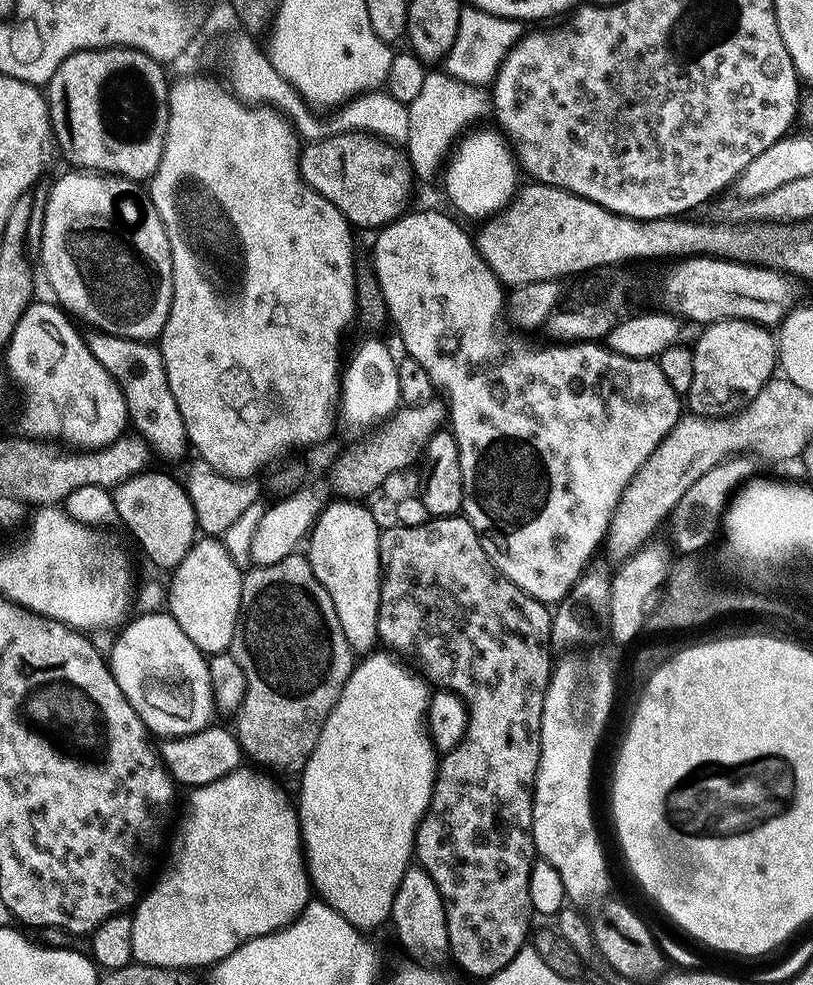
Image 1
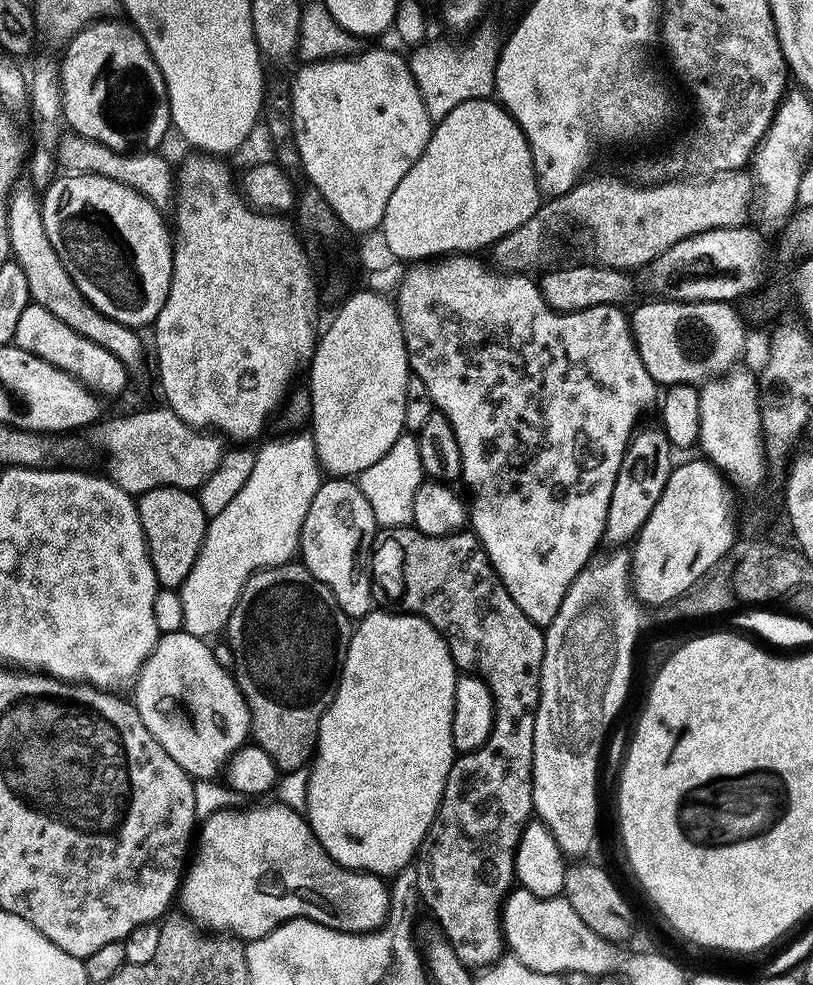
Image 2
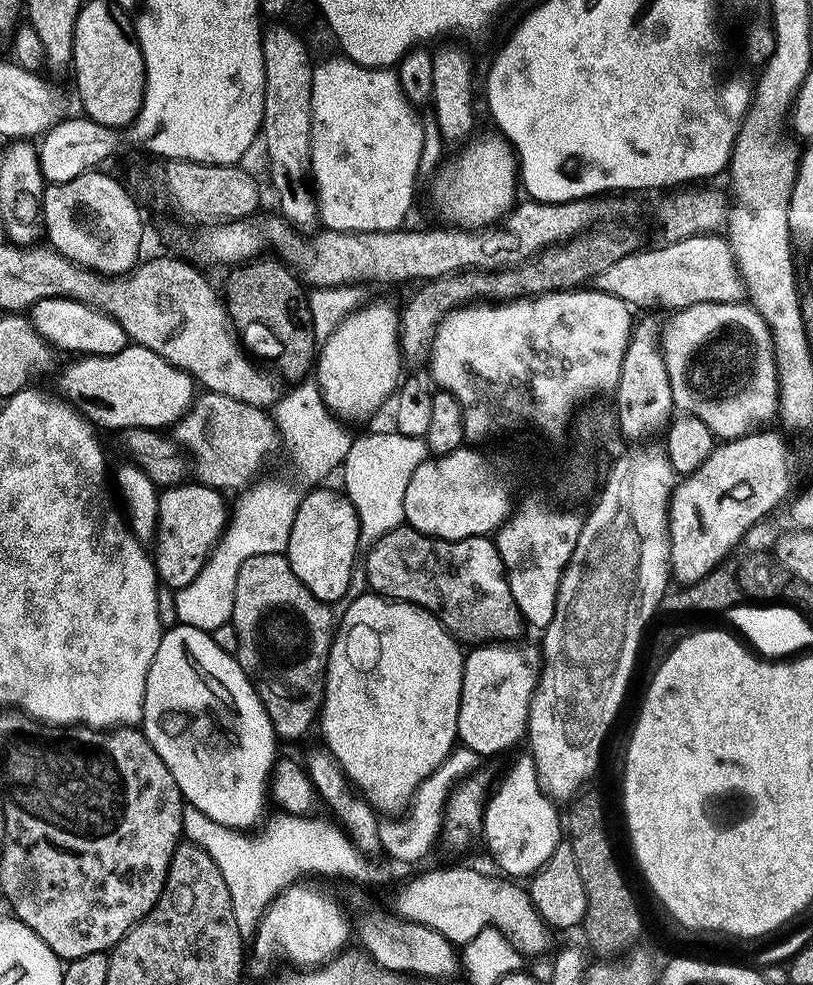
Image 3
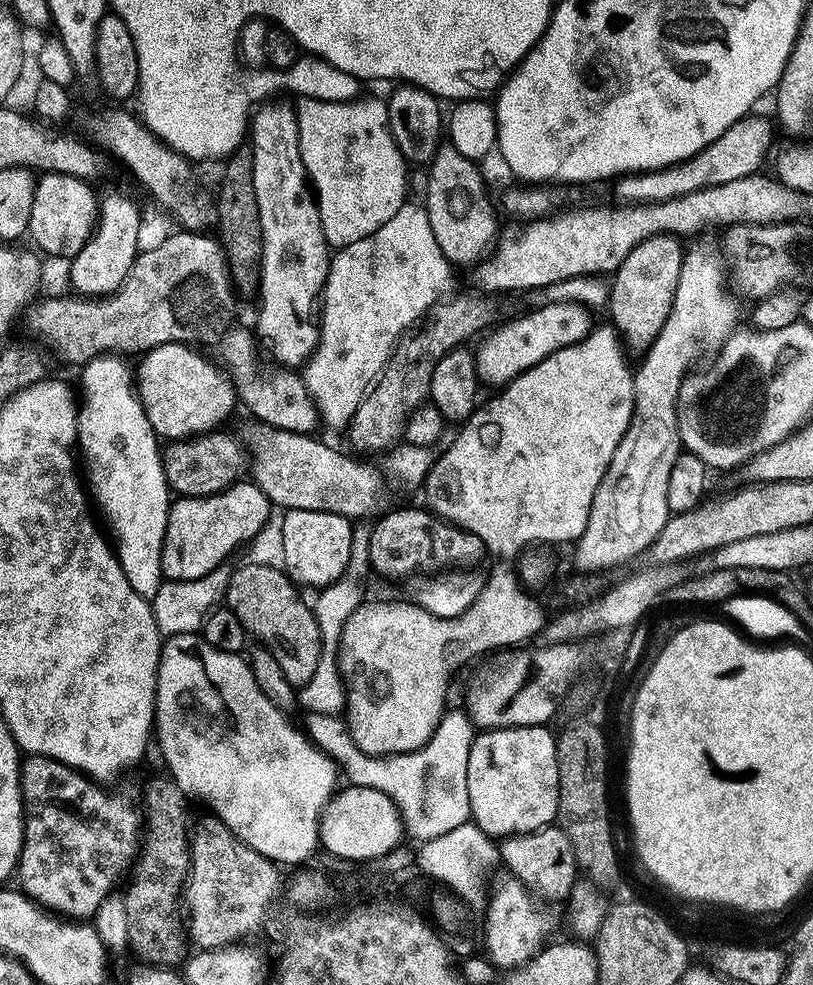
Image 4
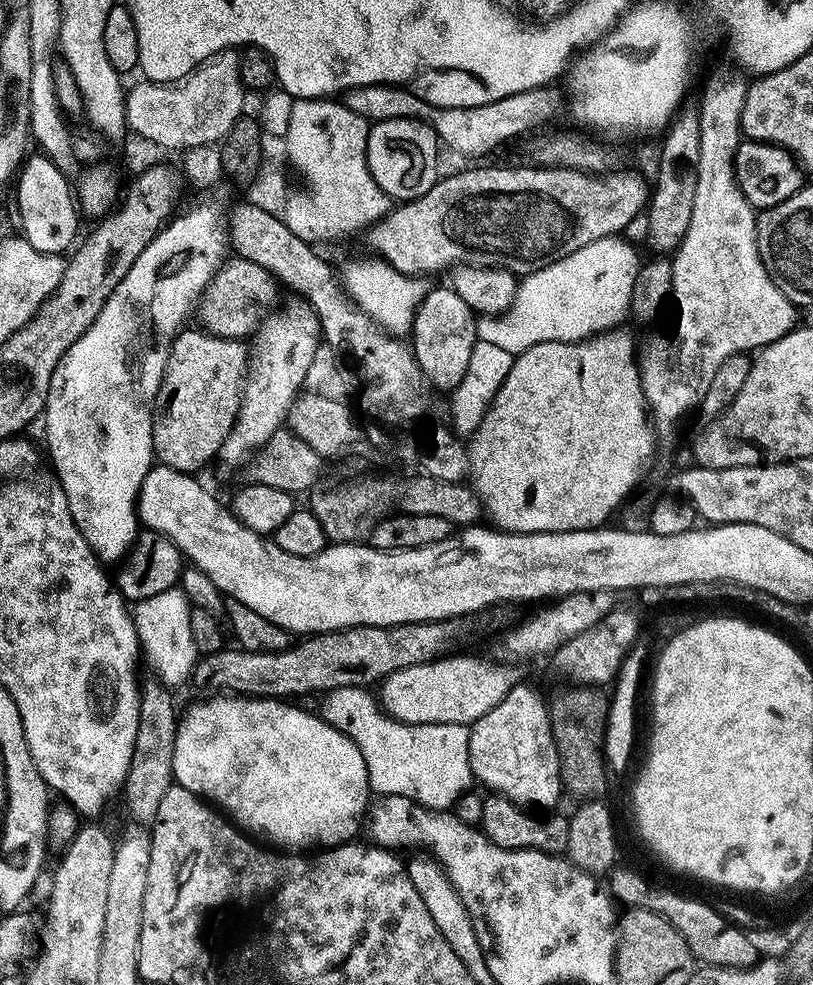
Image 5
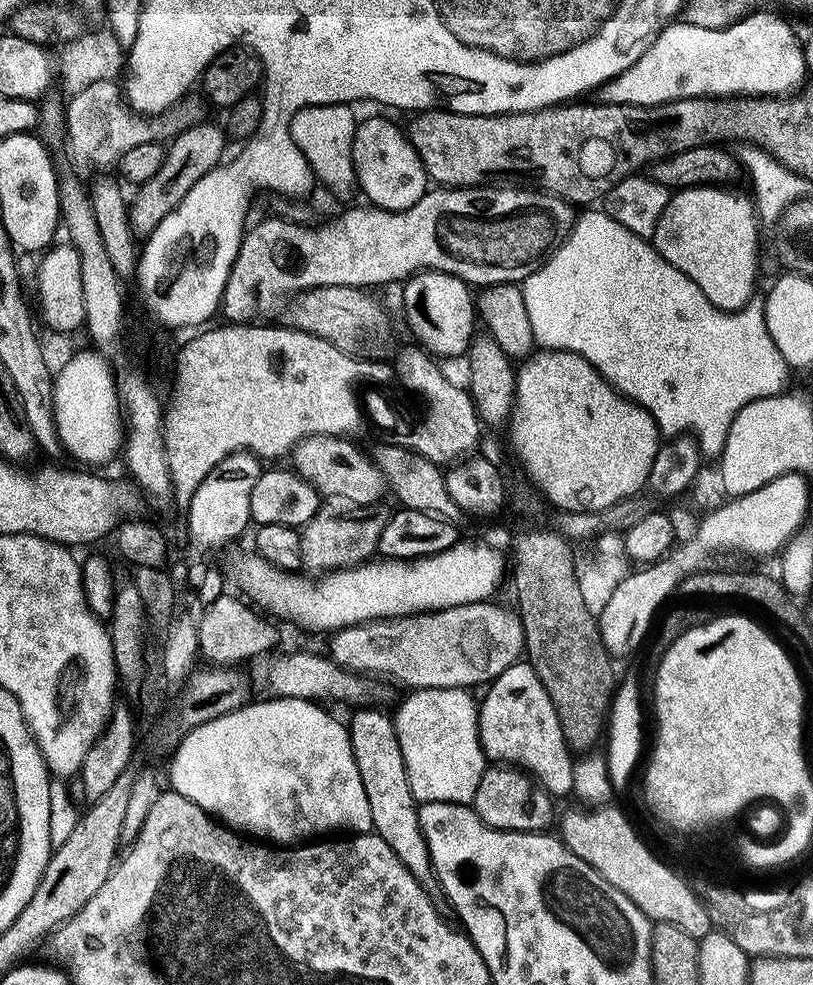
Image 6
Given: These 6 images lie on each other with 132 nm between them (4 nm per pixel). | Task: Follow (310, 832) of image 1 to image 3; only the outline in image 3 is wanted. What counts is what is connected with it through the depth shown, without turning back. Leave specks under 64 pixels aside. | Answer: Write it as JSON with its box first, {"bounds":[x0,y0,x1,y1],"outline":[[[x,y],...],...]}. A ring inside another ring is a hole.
{"bounds":[318,594,466,814],"outline":[[[363,594],[356,600],[347,601],[346,607],[348,609],[345,610],[344,617],[341,620],[339,617],[338,627],[332,638],[332,649],[328,651],[328,666],[324,670],[323,703],[318,713],[318,729],[320,728],[321,734],[324,735],[323,747],[337,760],[338,766],[361,796],[381,813],[400,814],[412,803],[412,795],[418,790],[420,783],[452,753],[453,748],[457,747],[458,706],[462,694],[466,652],[461,641],[450,635],[432,613],[425,608],[419,608],[416,604],[402,604],[399,600],[388,600],[384,596]]]}

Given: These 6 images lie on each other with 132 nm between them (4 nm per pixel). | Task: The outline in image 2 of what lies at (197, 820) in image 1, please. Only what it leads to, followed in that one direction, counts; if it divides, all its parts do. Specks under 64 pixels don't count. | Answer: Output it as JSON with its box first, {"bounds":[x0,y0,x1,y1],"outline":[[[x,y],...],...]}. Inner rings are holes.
{"bounds":[178,802,390,935],"outline":[[[274,802],[274,804],[260,804],[257,808],[237,807],[235,810],[213,812],[205,816],[198,828],[198,839],[194,844],[194,855],[187,865],[178,889],[178,904],[183,913],[194,920],[197,925],[207,926],[226,934],[243,932],[260,932],[267,935],[272,929],[293,918],[313,920],[331,928],[342,929],[344,932],[371,932],[380,927],[388,918],[388,898],[390,888],[381,877],[355,868],[345,868],[343,863],[337,862],[328,852],[327,847],[320,843],[320,838],[312,833],[312,826],[299,811],[289,806],[288,803]]]}

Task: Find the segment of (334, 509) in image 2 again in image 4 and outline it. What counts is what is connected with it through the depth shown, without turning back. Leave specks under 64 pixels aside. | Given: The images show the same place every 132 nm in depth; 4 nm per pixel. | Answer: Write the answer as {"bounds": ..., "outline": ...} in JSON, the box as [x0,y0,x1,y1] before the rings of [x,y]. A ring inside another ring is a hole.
{"bounds":[280,508,354,590],"outline":[[[289,508],[283,513],[284,521],[280,524],[280,552],[284,555],[284,564],[282,563],[283,571],[287,572],[288,579],[297,586],[303,586],[305,584],[308,588],[314,588],[314,590],[321,590],[327,587],[329,584],[336,582],[341,575],[347,570],[347,563],[350,562],[351,552],[351,540],[354,531],[354,524],[351,519],[344,516],[339,516],[334,513],[324,513],[322,510],[300,510]]]}

